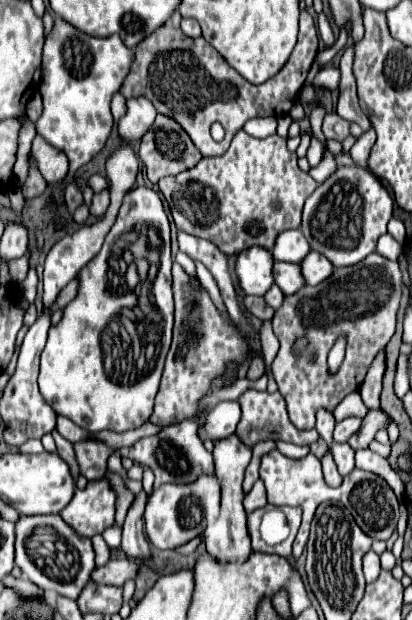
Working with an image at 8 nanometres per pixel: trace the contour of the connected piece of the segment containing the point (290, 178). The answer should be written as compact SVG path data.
M238 130L226 154L216 158L202 158L198 166L178 176L166 176L158 182L158 188L170 206L178 230L214 242L226 254L240 254L250 246L272 248L280 232L300 228L304 200L318 188L318 182L298 168L296 154L288 152L286 140L278 134L268 138L254 138L246 130Z

